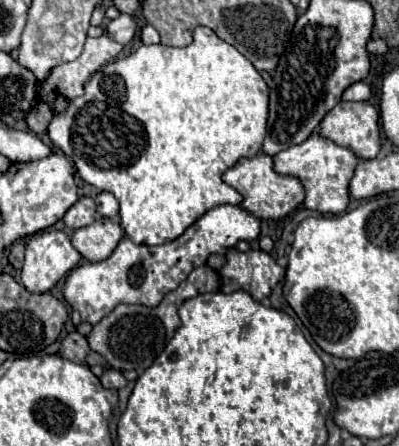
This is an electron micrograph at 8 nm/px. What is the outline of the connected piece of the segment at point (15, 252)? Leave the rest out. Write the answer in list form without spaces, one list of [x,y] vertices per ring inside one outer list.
[[[17,241],[9,253],[9,263],[15,267],[15,269],[21,269],[23,265],[23,259],[25,259],[25,243],[23,241]]]

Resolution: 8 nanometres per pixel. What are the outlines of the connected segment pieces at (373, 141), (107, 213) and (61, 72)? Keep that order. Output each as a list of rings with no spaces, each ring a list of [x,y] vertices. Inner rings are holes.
[[[341,101],[323,119],[319,133],[337,145],[349,147],[359,159],[373,159],[381,149],[379,113],[367,101]]]
[[[107,191],[99,193],[95,197],[95,203],[97,203],[97,213],[101,217],[109,217],[109,219],[117,217],[117,213],[119,213],[119,201],[111,193],[107,193]]]
[[[101,35],[101,37],[95,37],[95,39],[87,37],[85,49],[83,49],[83,53],[75,61],[69,61],[69,63],[63,63],[63,65],[55,67],[43,81],[37,81],[37,99],[43,101],[45,105],[49,105],[55,113],[65,111],[65,107],[75,97],[83,95],[83,85],[91,79],[91,75],[95,71],[99,71],[105,63],[113,61],[121,51],[123,51],[123,45],[113,41],[113,39],[109,39],[109,35]]]

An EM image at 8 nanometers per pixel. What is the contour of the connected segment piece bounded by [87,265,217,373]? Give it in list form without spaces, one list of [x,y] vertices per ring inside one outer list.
[[[201,265],[201,267],[193,269],[189,273],[189,277],[175,291],[167,293],[159,307],[153,307],[153,309],[145,307],[145,305],[119,305],[119,307],[115,307],[111,311],[111,315],[101,319],[93,327],[91,335],[87,337],[89,347],[93,351],[97,351],[99,355],[103,355],[109,361],[109,365],[117,371],[135,369],[137,373],[143,373],[145,369],[149,369],[153,365],[153,361],[165,349],[165,345],[169,343],[169,339],[173,337],[177,327],[181,327],[181,319],[177,315],[181,303],[185,299],[195,297],[199,291],[209,293],[215,289],[217,289],[217,273],[209,265]]]

